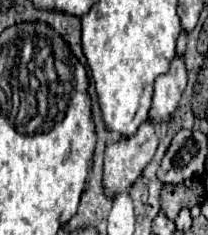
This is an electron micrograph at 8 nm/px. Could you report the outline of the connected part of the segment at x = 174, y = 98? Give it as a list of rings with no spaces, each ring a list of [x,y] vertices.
[[[175,55],[171,59],[169,71],[155,79],[155,95],[153,95],[153,105],[149,111],[149,117],[155,123],[163,123],[177,109],[177,103],[181,99],[185,85],[187,85],[185,61],[181,55]]]

